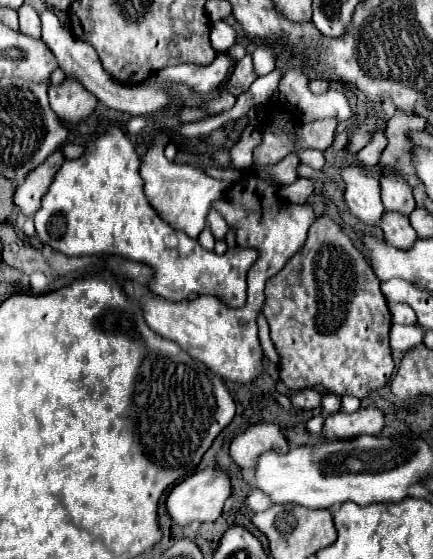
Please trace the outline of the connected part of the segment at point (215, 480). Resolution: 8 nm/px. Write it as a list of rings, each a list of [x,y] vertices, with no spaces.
[[[204,469],[198,471],[186,479],[182,479],[166,497],[166,513],[170,515],[170,519],[184,527],[190,525],[192,521],[200,521],[200,523],[208,523],[208,521],[216,521],[222,513],[222,507],[226,503],[226,499],[230,497],[232,487],[230,487],[230,479],[226,473],[222,473],[220,469]]]

